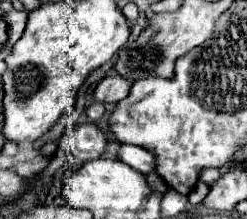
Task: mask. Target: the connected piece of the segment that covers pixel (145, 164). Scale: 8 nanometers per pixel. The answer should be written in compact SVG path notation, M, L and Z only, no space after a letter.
M122 145L122 149L118 151L118 159L128 163L130 167L134 167L140 173L154 173L154 155L150 155L150 151L142 149L142 147Z

